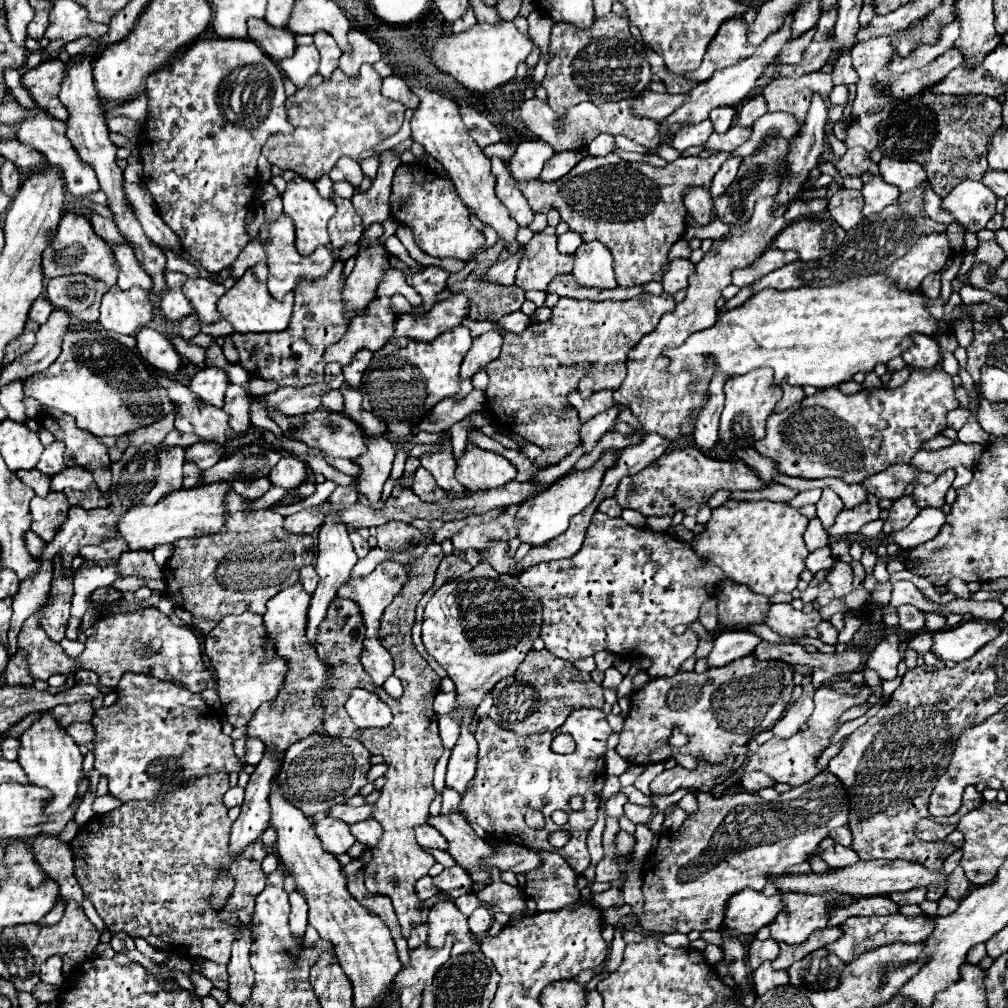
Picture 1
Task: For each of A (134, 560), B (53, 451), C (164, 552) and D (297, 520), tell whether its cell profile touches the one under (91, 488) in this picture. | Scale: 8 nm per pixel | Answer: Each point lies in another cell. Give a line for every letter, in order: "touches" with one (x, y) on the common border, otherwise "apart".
A: apart
B: touches (60, 472)
C: apart
D: apart

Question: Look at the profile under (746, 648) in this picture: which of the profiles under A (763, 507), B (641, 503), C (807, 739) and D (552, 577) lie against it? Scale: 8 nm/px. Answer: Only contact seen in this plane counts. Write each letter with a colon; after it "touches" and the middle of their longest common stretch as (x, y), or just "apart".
A: apart
B: apart
C: apart
D: touches (736, 628)

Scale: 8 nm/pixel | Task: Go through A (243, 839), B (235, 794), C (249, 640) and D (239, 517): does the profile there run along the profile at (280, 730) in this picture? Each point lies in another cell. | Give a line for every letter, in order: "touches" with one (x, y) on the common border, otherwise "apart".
A: touches (274, 753)
B: apart
C: touches (283, 677)
D: touches (276, 594)

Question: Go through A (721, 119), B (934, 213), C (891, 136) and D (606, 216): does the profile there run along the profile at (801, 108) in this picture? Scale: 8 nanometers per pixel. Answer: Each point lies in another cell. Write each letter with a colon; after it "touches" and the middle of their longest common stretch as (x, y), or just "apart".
A: apart
B: apart
C: apart
D: touches (787, 112)

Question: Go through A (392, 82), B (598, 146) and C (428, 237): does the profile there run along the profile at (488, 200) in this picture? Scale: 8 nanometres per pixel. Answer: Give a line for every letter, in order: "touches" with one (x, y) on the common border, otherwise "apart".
A: touches (417, 96)
B: apart
C: touches (457, 195)

